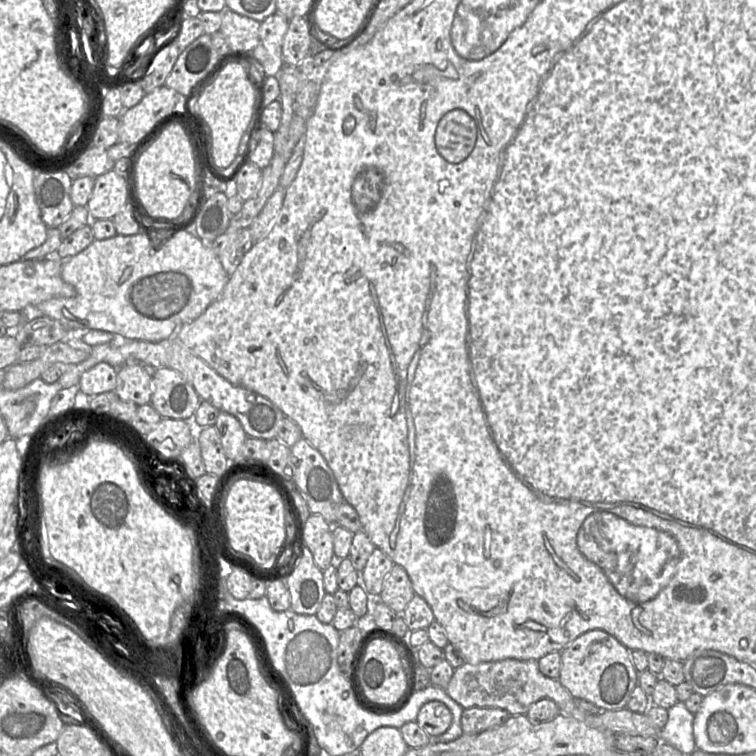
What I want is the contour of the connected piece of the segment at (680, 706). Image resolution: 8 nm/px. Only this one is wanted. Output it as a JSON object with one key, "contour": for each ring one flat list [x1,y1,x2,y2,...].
{"contour":[[677,701,668,709,668,720,659,732,659,741,673,746,685,755,692,754,696,749,693,720,694,714,686,708,684,702]]}

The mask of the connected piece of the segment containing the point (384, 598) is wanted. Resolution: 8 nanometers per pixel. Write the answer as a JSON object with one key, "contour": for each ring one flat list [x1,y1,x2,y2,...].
{"contour":[[394,564,384,579,378,599,397,614,402,614,414,595,414,587,408,573,402,566]]}

